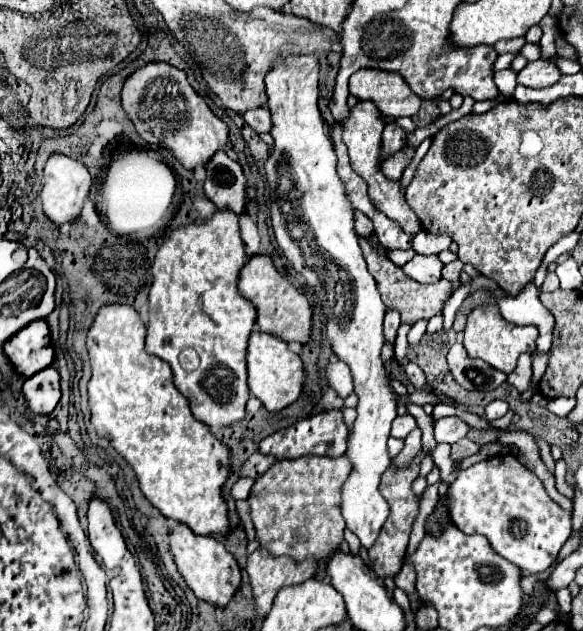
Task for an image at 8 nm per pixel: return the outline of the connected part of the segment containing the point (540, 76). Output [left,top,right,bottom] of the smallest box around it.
[517,59,561,87]

